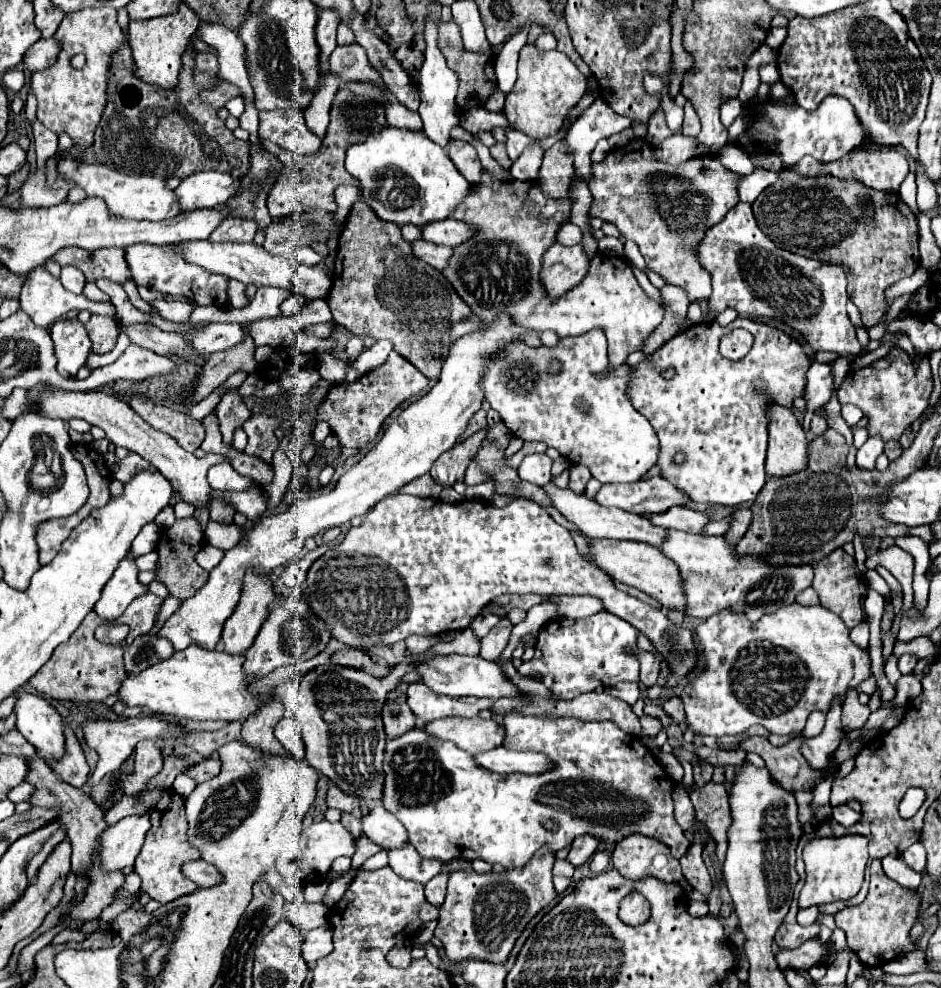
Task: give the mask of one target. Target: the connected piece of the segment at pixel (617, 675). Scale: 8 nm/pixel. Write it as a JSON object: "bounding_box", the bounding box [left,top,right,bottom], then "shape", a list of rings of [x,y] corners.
{"bounding_box":[518,612,640,700],"shape":[[[598,612],[582,620],[554,620],[540,630],[536,654],[518,668],[518,674],[524,678],[538,676],[542,684],[562,700],[596,690],[598,684],[612,686],[622,680],[638,680],[638,636],[640,632],[632,624],[622,622],[618,616],[610,616],[608,612]]]}

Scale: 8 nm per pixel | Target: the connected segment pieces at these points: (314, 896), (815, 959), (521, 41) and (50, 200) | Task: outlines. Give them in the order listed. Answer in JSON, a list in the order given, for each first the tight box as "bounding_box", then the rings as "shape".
[{"bounding_box":[304,882,328,902],"shape":[[[318,882],[318,884],[306,884],[304,887],[304,897],[308,901],[321,902],[328,889],[328,882]]]},{"bounding_box":[776,938,828,972],"shape":[[[810,938],[802,946],[798,946],[798,950],[780,948],[780,952],[776,954],[776,962],[782,970],[786,970],[786,968],[794,968],[798,972],[808,970],[814,964],[822,962],[822,958],[826,956],[822,952],[822,948],[828,948],[828,944],[822,944],[820,938]]]},{"bounding_box":[494,22,532,94],"shape":[[[526,22],[526,29],[514,34],[498,52],[494,58],[494,70],[498,78],[498,88],[508,94],[510,88],[516,82],[516,62],[518,62],[518,52],[527,43],[527,35],[532,22]]]},{"bounding_box":[22,168,72,208],"shape":[[[44,168],[36,170],[24,184],[22,184],[22,206],[24,208],[34,208],[34,206],[54,206],[66,200],[68,190],[72,188],[70,182],[58,176],[54,188],[46,186],[44,178]]]}]

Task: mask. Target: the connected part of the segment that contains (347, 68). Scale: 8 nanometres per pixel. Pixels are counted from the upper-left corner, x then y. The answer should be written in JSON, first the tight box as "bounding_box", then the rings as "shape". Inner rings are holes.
{"bounding_box":[330,44,382,82],"shape":[[[358,44],[350,46],[336,46],[336,50],[330,56],[330,70],[340,74],[342,82],[350,80],[374,80],[382,82],[380,74],[368,64],[366,52]]]}

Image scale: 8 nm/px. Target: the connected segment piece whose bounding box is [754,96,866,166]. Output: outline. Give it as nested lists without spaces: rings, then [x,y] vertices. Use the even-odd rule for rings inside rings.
[[[830,96],[822,100],[822,106],[818,106],[816,112],[806,112],[800,106],[782,108],[776,104],[764,104],[756,106],[754,116],[766,116],[770,118],[770,122],[776,124],[776,138],[780,142],[780,152],[784,156],[786,166],[796,164],[806,154],[822,162],[840,160],[854,146],[866,144],[866,134],[862,134],[862,126],[858,126],[858,118],[854,118],[854,108],[846,102],[846,98],[840,96]]]

